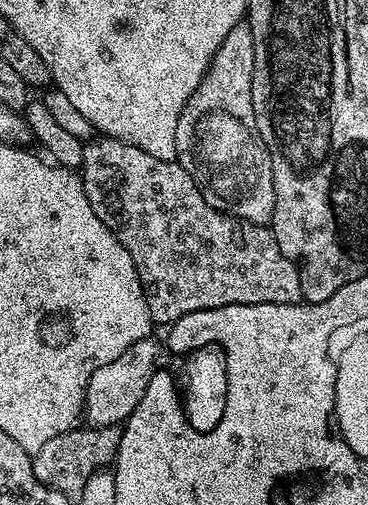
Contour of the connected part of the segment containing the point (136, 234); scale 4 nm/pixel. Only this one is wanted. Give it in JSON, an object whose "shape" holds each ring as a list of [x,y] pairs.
{"shape":[[[100,136],[85,145],[82,177],[84,179],[86,200],[90,200],[90,208],[94,208],[94,216],[98,216],[98,220],[102,220],[102,224],[106,224],[106,228],[112,230],[113,236],[128,249],[130,256],[134,260],[140,283],[144,289],[144,299],[150,308],[150,316],[153,323],[160,324],[160,322],[165,322],[165,324],[171,324],[190,312],[213,310],[223,306],[237,306],[238,304],[294,304],[301,301],[302,284],[300,283],[299,269],[295,262],[291,262],[284,255],[282,248],[278,248],[271,229],[267,225],[258,222],[247,222],[241,218],[234,218],[230,214],[223,214],[220,210],[215,210],[202,196],[202,192],[198,192],[194,180],[190,180],[190,176],[181,168],[179,162],[158,160],[158,156],[150,156],[150,152],[146,152],[137,146],[131,146],[128,142],[123,142],[118,138]]]}

